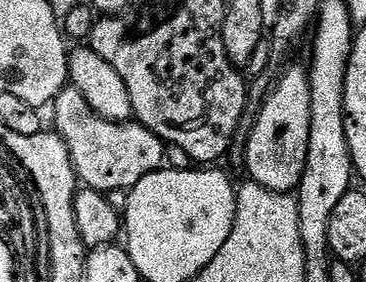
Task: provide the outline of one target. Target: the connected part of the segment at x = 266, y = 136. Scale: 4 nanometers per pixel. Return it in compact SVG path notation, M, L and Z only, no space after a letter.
M290 66L269 92L247 138L245 167L249 170L248 178L272 191L296 192L307 161L311 137L311 85L308 70L297 66Z

